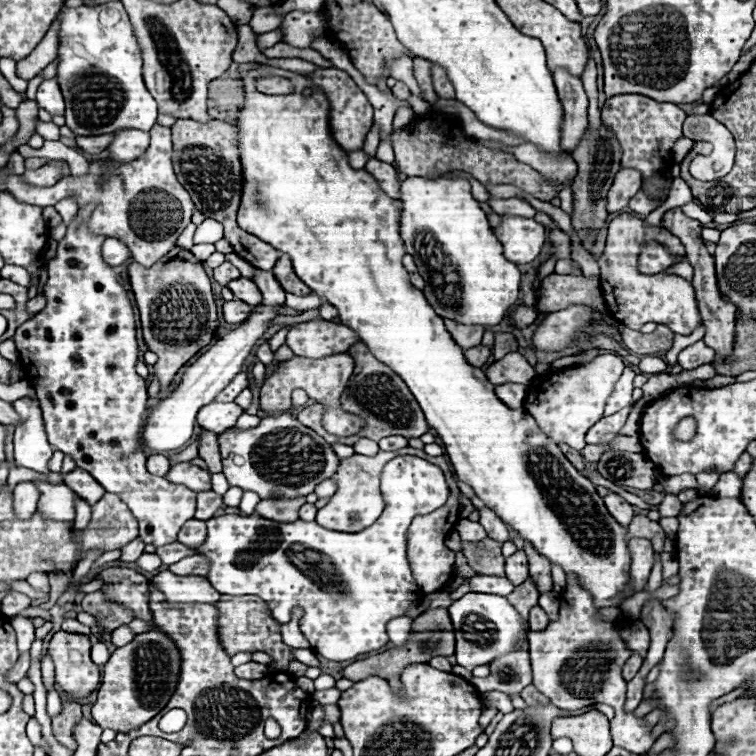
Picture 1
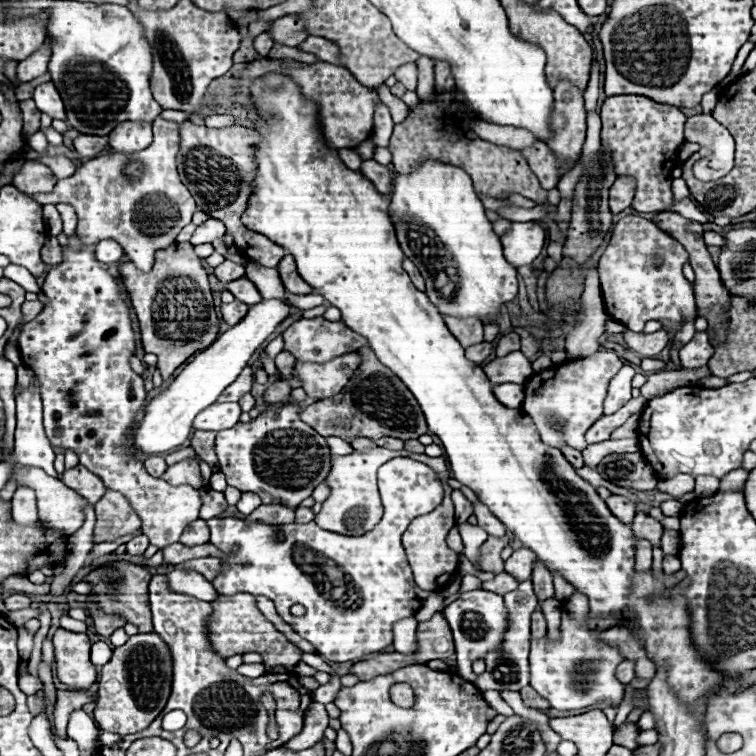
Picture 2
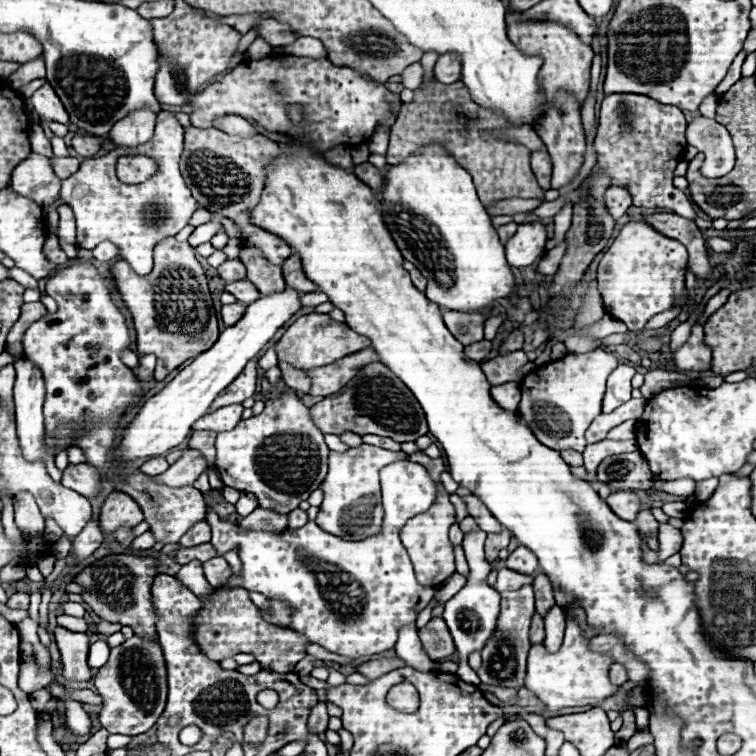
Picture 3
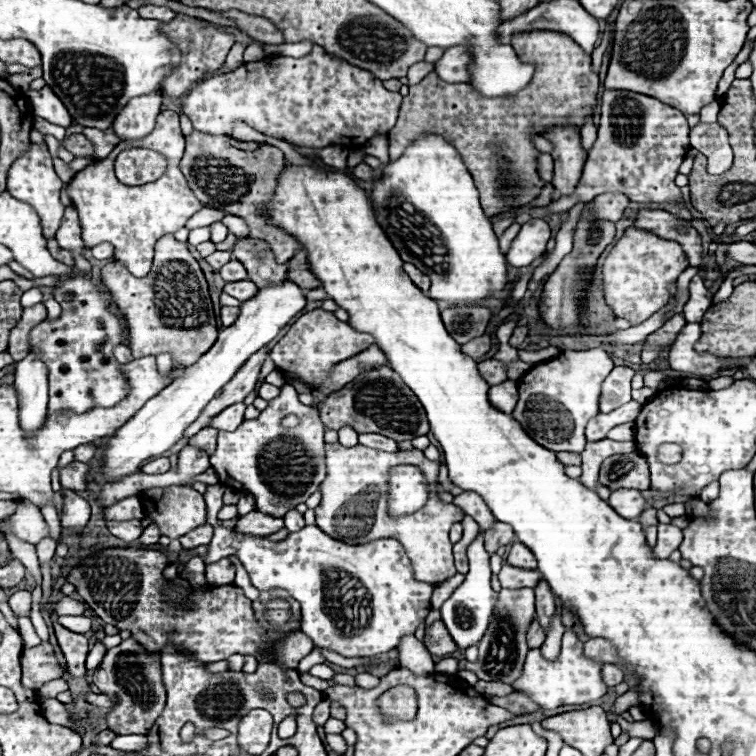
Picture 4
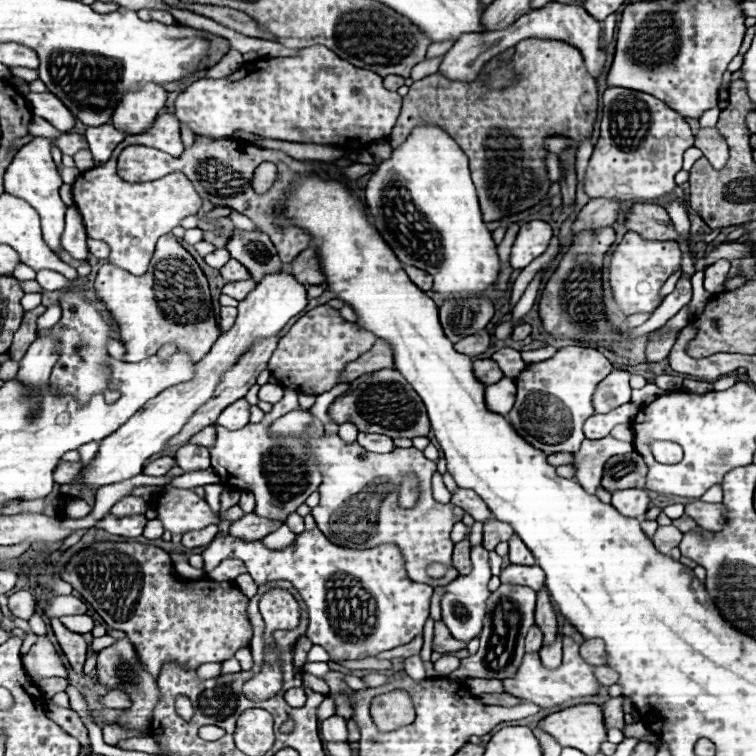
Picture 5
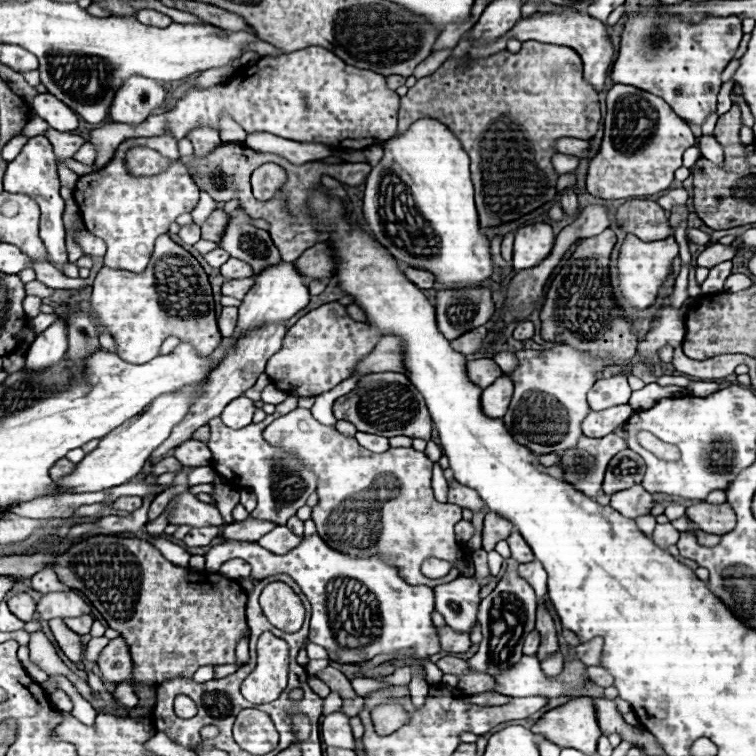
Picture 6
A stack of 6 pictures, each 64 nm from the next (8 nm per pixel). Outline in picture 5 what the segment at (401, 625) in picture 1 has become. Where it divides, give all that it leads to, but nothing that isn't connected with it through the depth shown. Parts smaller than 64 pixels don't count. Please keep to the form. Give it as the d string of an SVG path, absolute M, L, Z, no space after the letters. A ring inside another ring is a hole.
M414 654L414 656L404 658L404 672L408 676L412 676L414 680L426 678L426 666L424 666L424 660L420 658L420 654Z

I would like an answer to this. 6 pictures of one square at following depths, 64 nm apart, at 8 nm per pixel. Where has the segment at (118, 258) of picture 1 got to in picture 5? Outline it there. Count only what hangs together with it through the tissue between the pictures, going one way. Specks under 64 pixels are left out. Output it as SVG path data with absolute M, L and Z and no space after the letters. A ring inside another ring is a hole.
M88 240L88 250L96 258L108 258L110 254L110 248L106 246L106 242L98 242L98 240Z

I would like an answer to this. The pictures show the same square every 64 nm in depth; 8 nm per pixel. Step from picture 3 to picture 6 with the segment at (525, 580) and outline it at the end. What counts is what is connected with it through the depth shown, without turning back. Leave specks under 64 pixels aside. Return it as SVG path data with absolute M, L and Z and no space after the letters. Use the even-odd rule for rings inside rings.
M538 560L528 562L526 566L518 566L516 572L520 578L524 578L536 590L538 598L542 598L546 594L546 570L542 568L542 564Z

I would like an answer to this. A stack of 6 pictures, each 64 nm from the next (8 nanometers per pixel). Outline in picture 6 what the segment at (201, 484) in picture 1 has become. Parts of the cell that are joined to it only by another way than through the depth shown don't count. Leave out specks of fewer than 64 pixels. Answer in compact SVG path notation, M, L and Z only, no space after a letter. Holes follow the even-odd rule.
M188 440L174 450L174 458L186 468L198 468L198 466L208 466L212 454L204 442Z

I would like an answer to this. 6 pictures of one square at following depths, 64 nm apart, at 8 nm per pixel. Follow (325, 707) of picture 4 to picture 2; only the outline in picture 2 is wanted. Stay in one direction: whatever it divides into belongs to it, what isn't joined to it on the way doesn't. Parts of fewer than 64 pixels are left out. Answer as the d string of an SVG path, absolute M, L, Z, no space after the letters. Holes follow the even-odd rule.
M312 702L310 710L306 712L304 718L306 720L304 720L302 732L284 745L286 748L290 748L292 752L309 748L312 744L316 744L318 740L322 740L324 738L322 736L324 728L328 726L328 720L330 720L328 714L326 714L324 704L320 704L320 702Z

